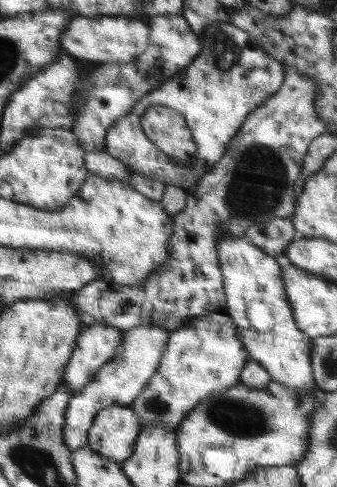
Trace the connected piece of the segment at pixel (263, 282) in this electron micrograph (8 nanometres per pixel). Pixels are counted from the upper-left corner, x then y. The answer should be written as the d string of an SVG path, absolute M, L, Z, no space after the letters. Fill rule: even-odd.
M227 235L219 239L217 257L223 277L224 293L226 296L226 310L233 323L237 325L237 334L248 352L251 361L258 362L269 373L270 379L284 384L292 390L318 389L312 373L311 347L312 338L297 329L292 308L288 303L288 296L281 275L281 267L275 259L263 253L257 246L252 245L241 237Z

